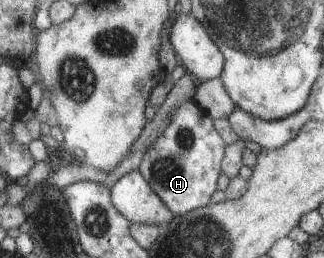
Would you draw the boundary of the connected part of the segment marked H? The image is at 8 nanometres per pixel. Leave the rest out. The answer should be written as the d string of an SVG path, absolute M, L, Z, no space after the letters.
M188 100L173 109L171 120L144 152L137 170L162 203L177 216L210 203L224 152L225 143L214 130L211 119L196 102Z

